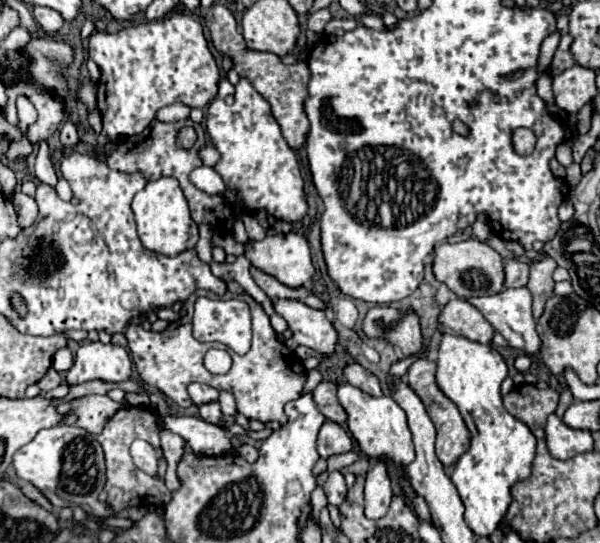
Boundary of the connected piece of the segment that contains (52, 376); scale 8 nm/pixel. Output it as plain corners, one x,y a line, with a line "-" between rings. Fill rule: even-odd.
52,367
36,385
42,389
42,393
46,393
46,391
52,391
52,389
56,389
58,385
62,383
62,375

